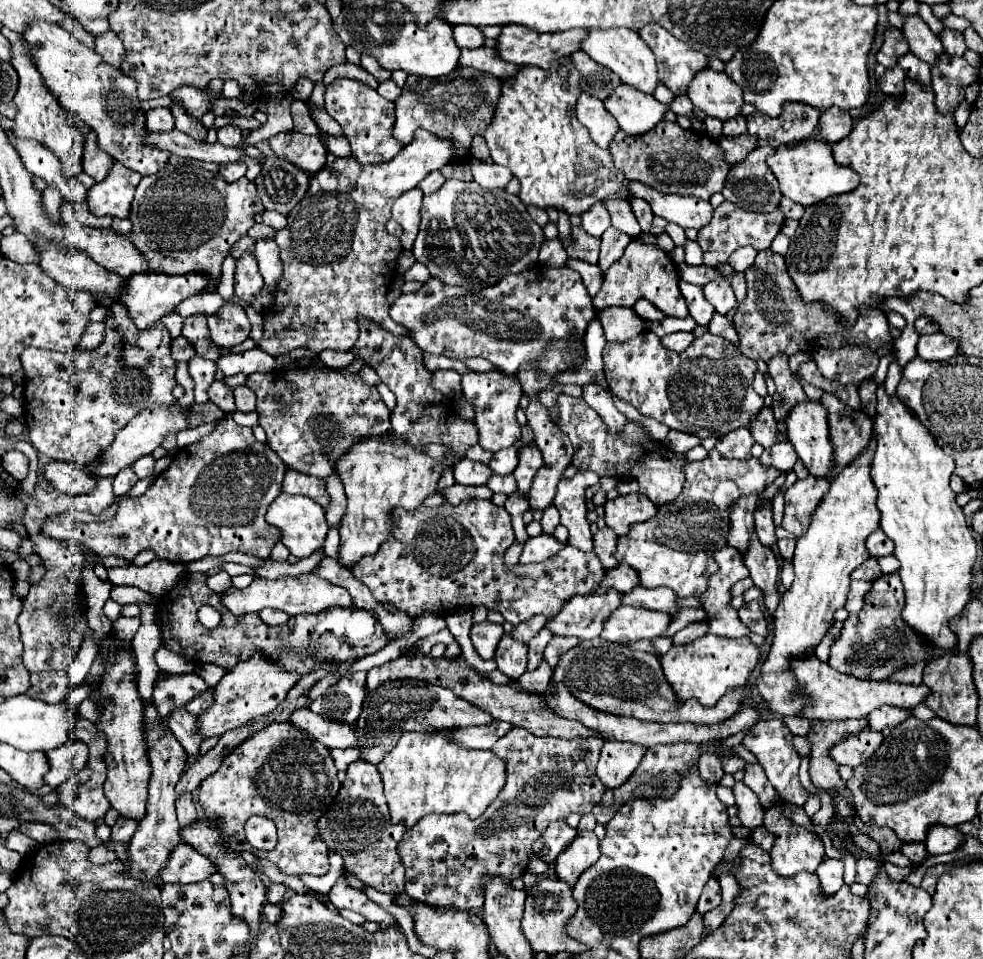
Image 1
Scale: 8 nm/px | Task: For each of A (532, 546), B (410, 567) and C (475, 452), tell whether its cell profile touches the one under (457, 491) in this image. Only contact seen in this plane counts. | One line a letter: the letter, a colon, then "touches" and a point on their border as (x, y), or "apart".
A: apart
B: touches (467, 499)
C: apart

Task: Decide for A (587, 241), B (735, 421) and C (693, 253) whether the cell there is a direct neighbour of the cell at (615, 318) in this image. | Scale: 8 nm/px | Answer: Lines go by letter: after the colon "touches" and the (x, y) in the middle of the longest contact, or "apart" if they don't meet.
A: apart
B: touches (627, 339)
C: apart

